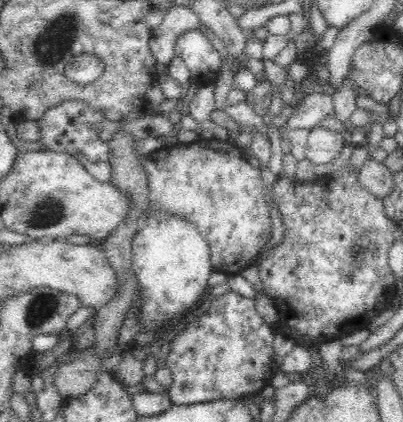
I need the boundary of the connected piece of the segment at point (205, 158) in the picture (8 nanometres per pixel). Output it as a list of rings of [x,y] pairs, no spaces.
[[[198,138],[191,143],[173,144],[146,154],[142,164],[149,180],[149,201],[143,214],[157,208],[192,222],[208,242],[214,271],[237,274],[256,262],[260,246],[270,236],[272,222],[260,171],[250,165],[241,147],[229,140]]]

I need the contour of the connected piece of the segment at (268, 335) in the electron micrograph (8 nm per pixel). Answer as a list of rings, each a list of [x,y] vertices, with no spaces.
[[[228,292],[220,295],[206,314],[188,324],[170,340],[165,367],[171,371],[172,383],[167,387],[173,404],[186,405],[220,399],[237,399],[262,391],[269,386],[277,368],[273,362],[274,329],[258,315],[255,300]]]

